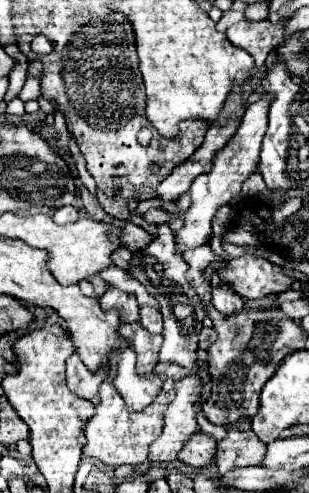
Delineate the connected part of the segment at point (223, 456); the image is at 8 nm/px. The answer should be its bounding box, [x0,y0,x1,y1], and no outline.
[215,419,265,475]

